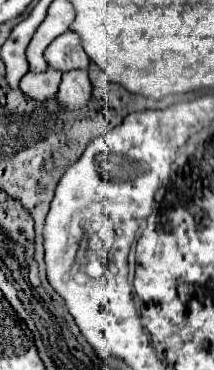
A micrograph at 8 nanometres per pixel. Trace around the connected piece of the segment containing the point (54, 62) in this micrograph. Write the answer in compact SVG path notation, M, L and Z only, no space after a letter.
M68 30L58 36L46 50L46 60L50 62L50 68L58 68L64 72L72 70L72 48L82 48L82 44L78 34Z

